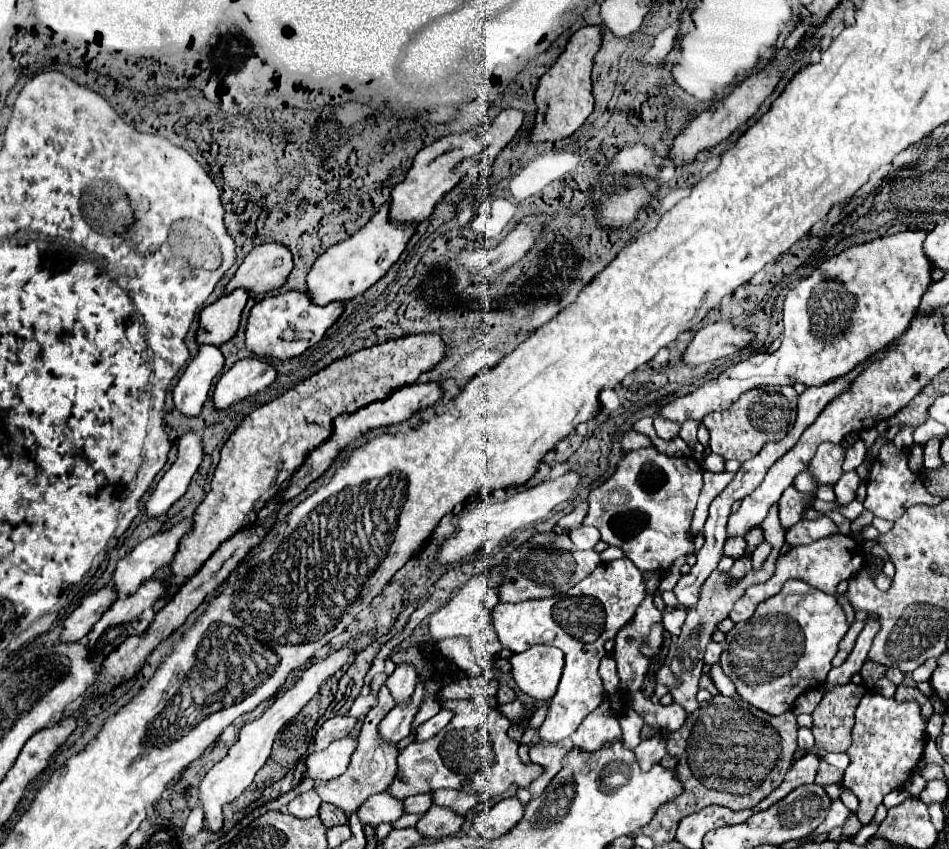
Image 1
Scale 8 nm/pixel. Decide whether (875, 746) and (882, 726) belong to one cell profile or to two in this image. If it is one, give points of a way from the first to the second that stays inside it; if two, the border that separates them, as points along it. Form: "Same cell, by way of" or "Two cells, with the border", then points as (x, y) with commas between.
Same cell, by way of (890, 738)

